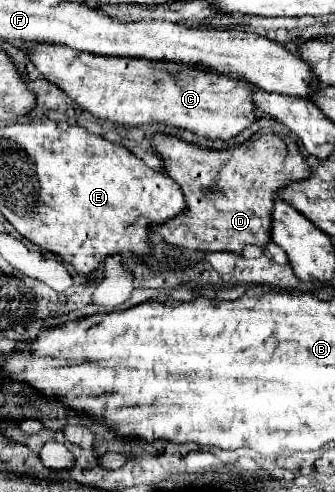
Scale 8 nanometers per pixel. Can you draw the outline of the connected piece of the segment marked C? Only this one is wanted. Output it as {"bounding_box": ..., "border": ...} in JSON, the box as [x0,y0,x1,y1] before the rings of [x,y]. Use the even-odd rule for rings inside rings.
{"bounding_box":[31,47,259,141],"border":[[[37,47],[31,53],[31,61],[41,71],[41,75],[63,89],[73,101],[99,119],[107,119],[117,125],[151,125],[163,123],[175,129],[187,129],[193,135],[211,139],[211,141],[231,141],[241,131],[249,129],[259,115],[253,103],[253,93],[257,87],[239,79],[231,79],[221,73],[211,73],[201,67],[185,67],[171,61],[149,61],[149,59],[129,59],[129,57],[107,57],[107,55],[89,55],[83,51],[69,51],[69,47]]]}

